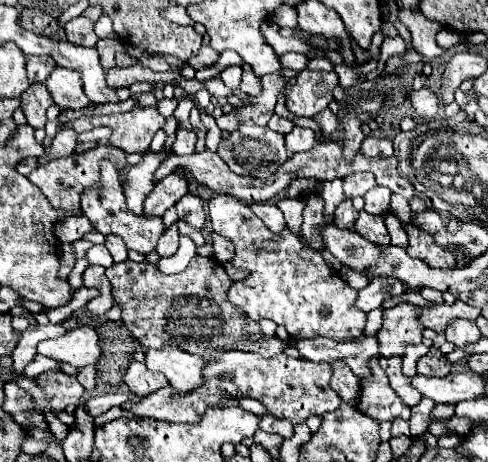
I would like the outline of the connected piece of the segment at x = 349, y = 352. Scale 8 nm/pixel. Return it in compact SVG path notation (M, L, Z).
M361 335L359 341L335 341L329 337L315 337L297 341L297 349L303 359L315 363L343 361L357 377L363 379L369 375L369 361L375 355L373 351L377 351L377 339L369 335Z

